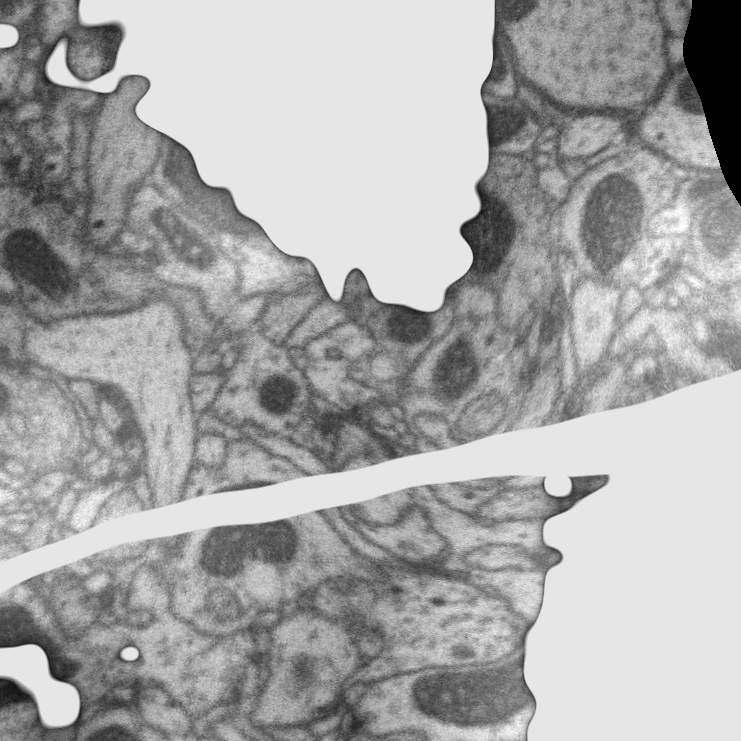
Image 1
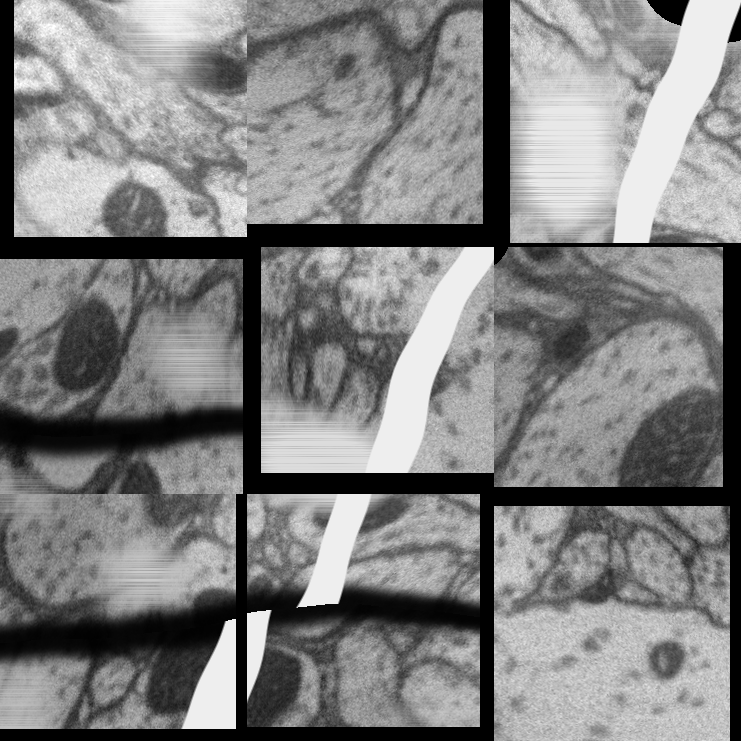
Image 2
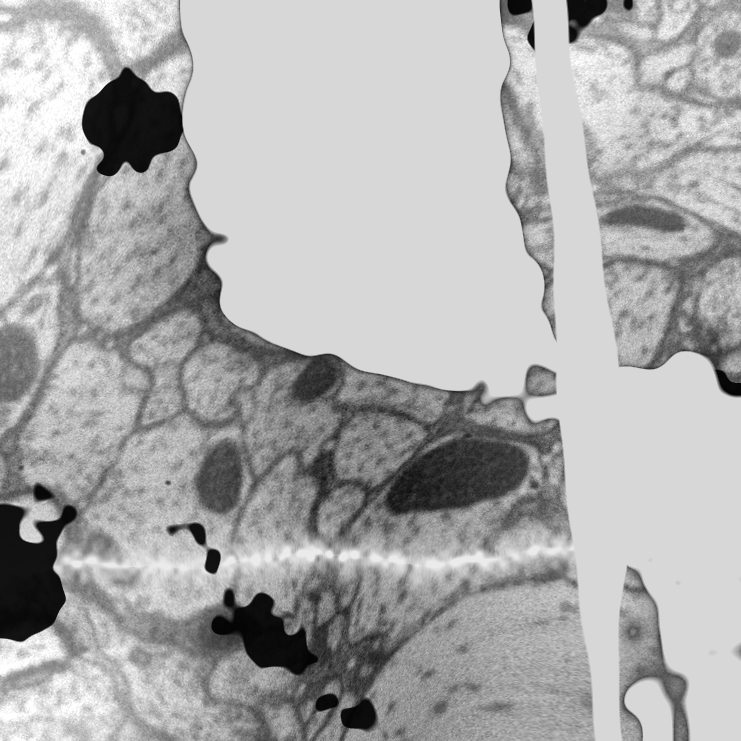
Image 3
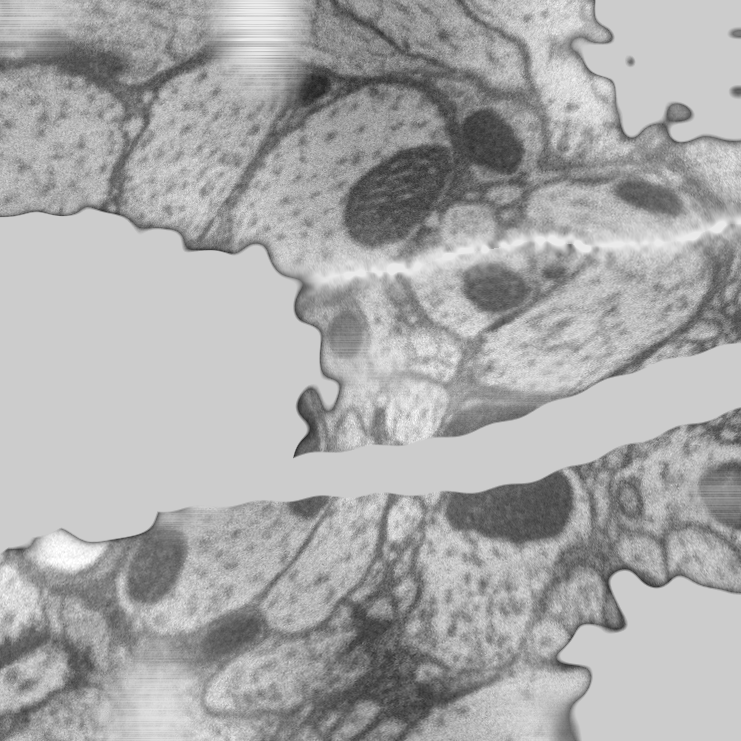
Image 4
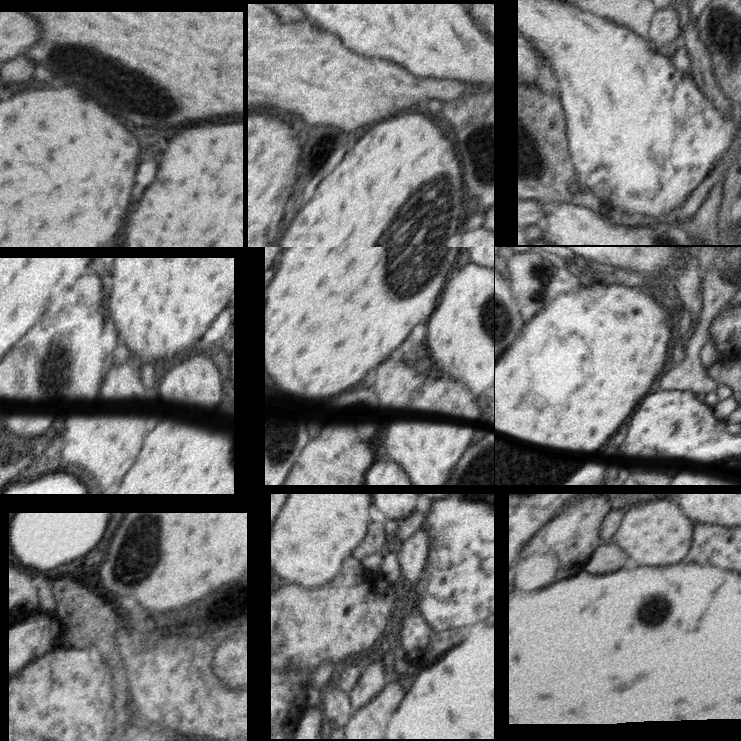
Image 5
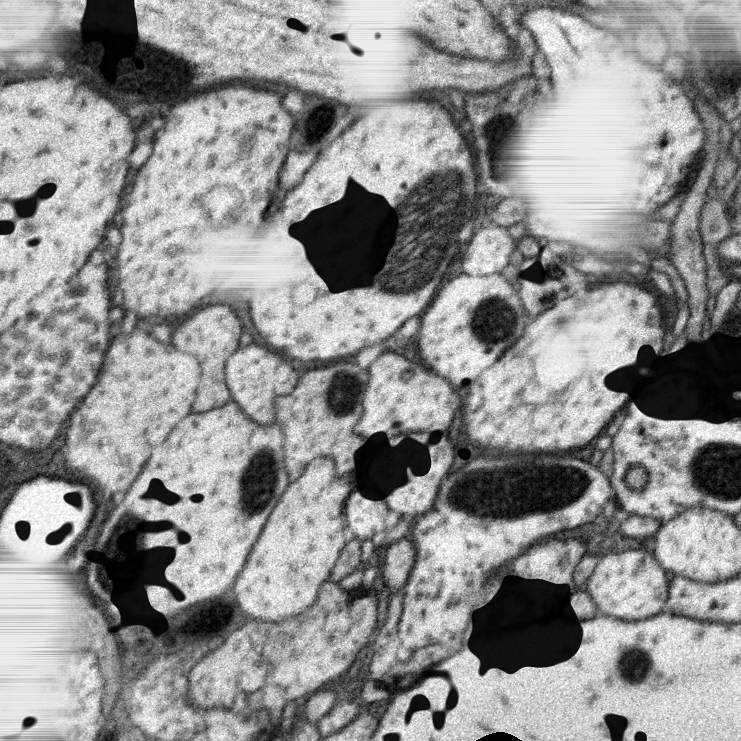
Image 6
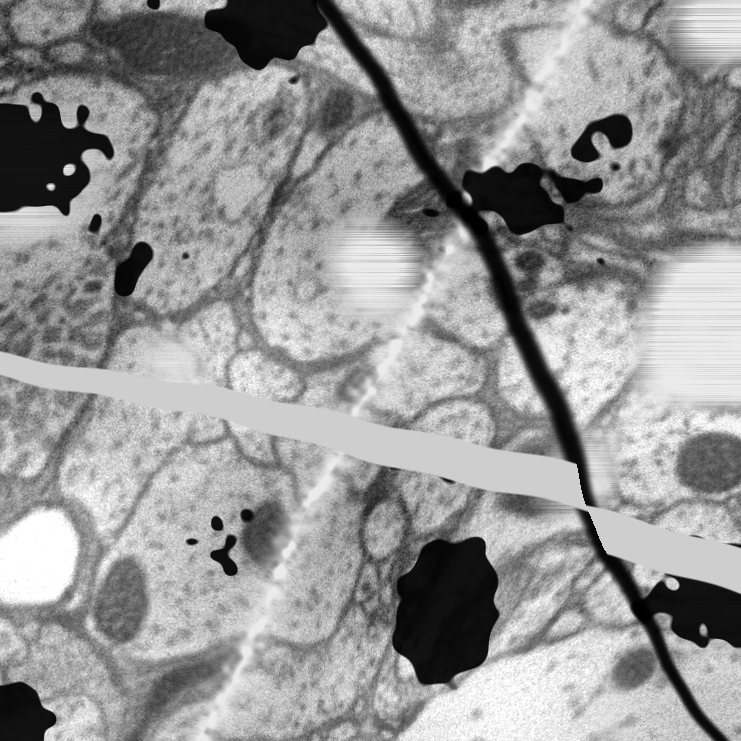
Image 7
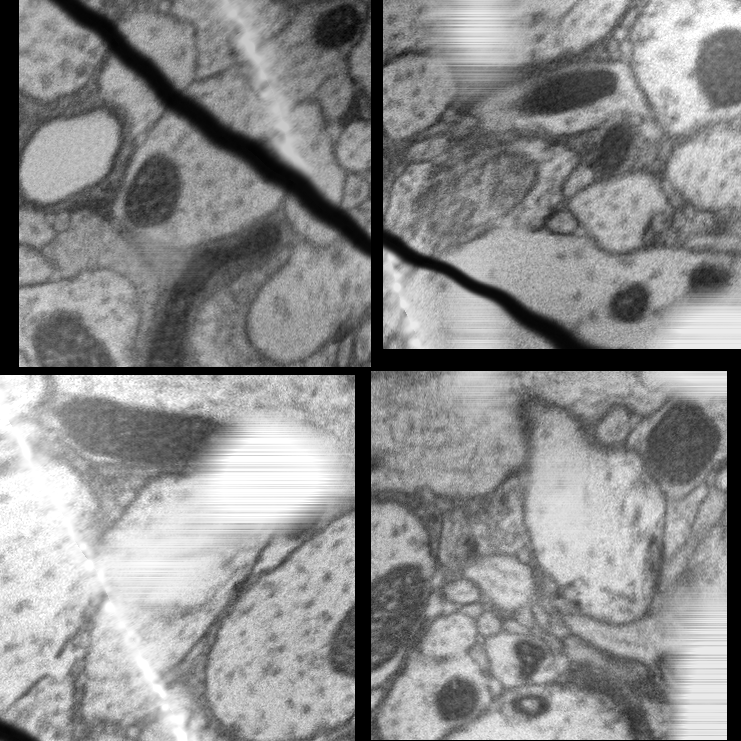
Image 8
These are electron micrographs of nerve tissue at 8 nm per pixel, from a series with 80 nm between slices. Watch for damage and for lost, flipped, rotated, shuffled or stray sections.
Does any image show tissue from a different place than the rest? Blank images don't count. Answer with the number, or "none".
1

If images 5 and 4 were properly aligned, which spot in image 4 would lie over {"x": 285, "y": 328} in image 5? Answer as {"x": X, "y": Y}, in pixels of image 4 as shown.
{"x": 248, "y": 238}

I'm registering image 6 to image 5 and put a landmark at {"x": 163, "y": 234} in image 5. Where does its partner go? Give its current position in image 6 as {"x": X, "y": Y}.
{"x": 164, "y": 203}

